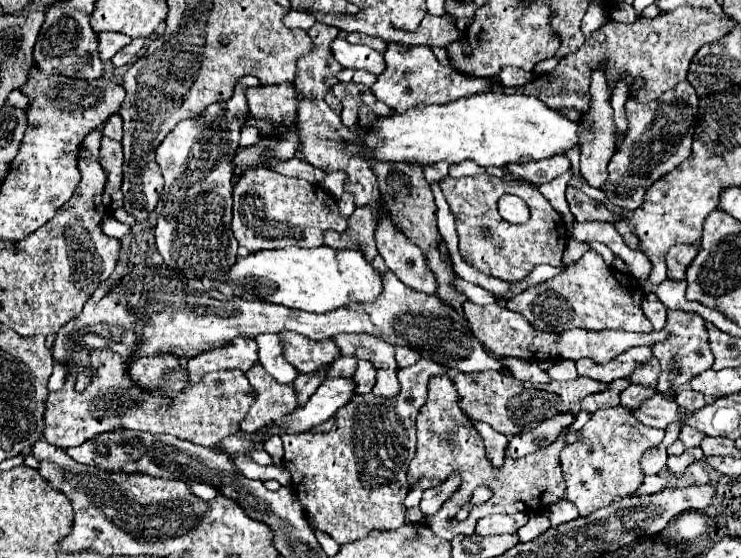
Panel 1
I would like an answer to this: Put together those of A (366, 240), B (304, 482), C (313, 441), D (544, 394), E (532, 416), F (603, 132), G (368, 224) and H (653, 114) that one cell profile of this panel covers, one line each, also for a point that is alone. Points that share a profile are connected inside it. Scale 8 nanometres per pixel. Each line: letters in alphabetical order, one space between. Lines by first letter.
A G
B C
D E
F
H

